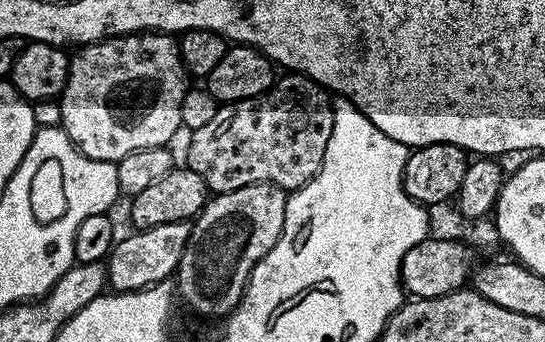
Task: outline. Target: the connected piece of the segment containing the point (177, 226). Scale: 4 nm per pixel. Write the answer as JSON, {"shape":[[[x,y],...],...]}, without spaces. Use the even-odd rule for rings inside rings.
{"shape":[[[171,221],[167,225],[155,225],[155,229],[134,230],[126,239],[118,238],[107,256],[109,287],[114,292],[141,291],[166,282],[176,272],[185,252],[191,227],[186,221]]]}

